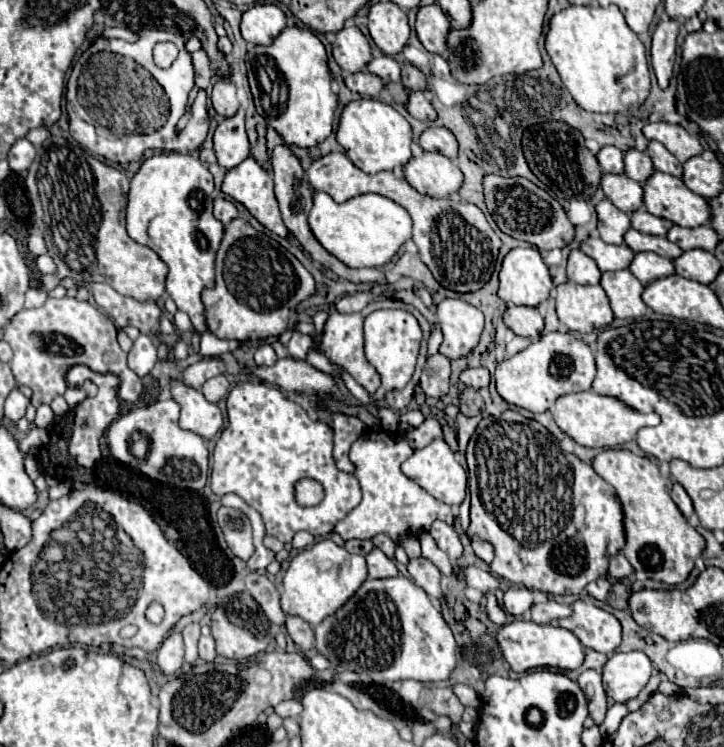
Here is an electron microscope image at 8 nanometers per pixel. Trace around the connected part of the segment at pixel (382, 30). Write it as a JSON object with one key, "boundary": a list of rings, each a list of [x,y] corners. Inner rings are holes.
{"boundary":[[[377,2],[369,8],[367,28],[373,42],[387,54],[395,56],[409,40],[407,14],[393,2]]]}

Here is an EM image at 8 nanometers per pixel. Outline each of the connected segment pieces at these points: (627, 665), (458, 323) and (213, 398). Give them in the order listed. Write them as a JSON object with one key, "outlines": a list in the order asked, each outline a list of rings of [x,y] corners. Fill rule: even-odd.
{"outlines":[[[[615,652],[603,666],[603,686],[615,702],[627,702],[639,694],[651,676],[649,658],[643,652]]],[[[445,298],[437,304],[437,318],[443,332],[443,344],[439,348],[443,356],[461,358],[477,346],[485,322],[475,306],[459,298]]],[[[221,374],[221,376],[215,376],[215,378],[211,378],[211,380],[207,380],[205,384],[203,384],[203,388],[201,388],[201,392],[203,392],[203,396],[209,400],[209,402],[219,402],[223,396],[227,396],[227,392],[229,392],[229,382],[227,382],[227,378]]]]}

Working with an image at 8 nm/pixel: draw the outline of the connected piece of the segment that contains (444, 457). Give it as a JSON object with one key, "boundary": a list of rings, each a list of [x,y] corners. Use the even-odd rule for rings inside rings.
{"boundary":[[[443,438],[433,440],[429,446],[421,450],[415,450],[413,456],[401,464],[401,470],[405,476],[415,480],[423,490],[427,490],[439,502],[445,502],[449,506],[461,506],[467,492],[467,474],[461,468],[461,464],[455,460],[453,450],[447,446]]]}

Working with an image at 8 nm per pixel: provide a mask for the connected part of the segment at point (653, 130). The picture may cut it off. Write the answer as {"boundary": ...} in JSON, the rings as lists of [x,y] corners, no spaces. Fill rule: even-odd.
{"boundary":[[[651,122],[643,126],[643,134],[647,140],[661,142],[679,162],[685,162],[697,154],[701,154],[701,144],[695,136],[691,136],[683,126],[669,122]]]}

